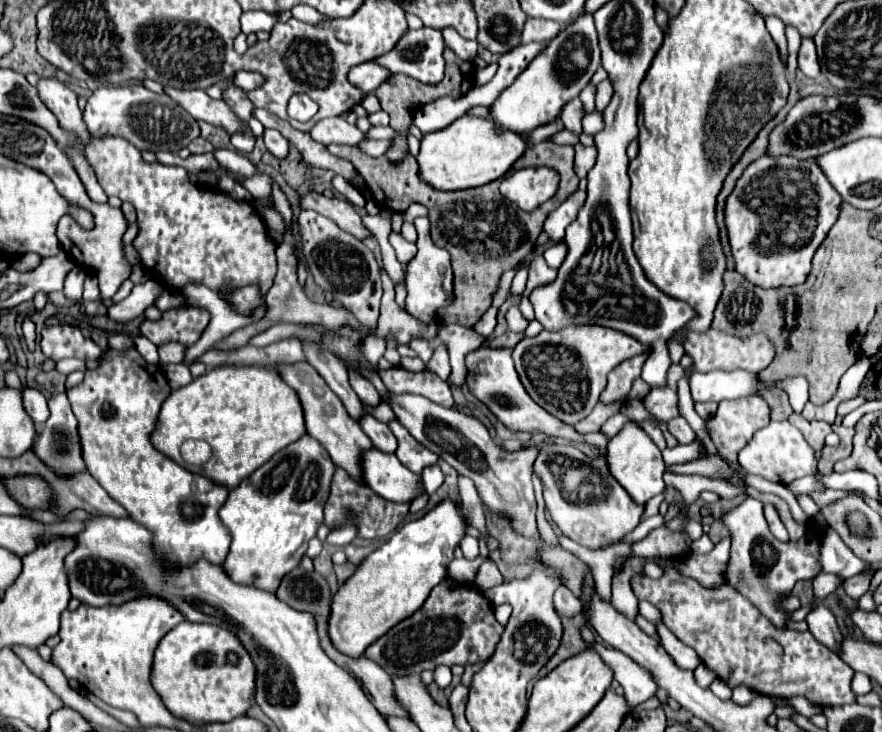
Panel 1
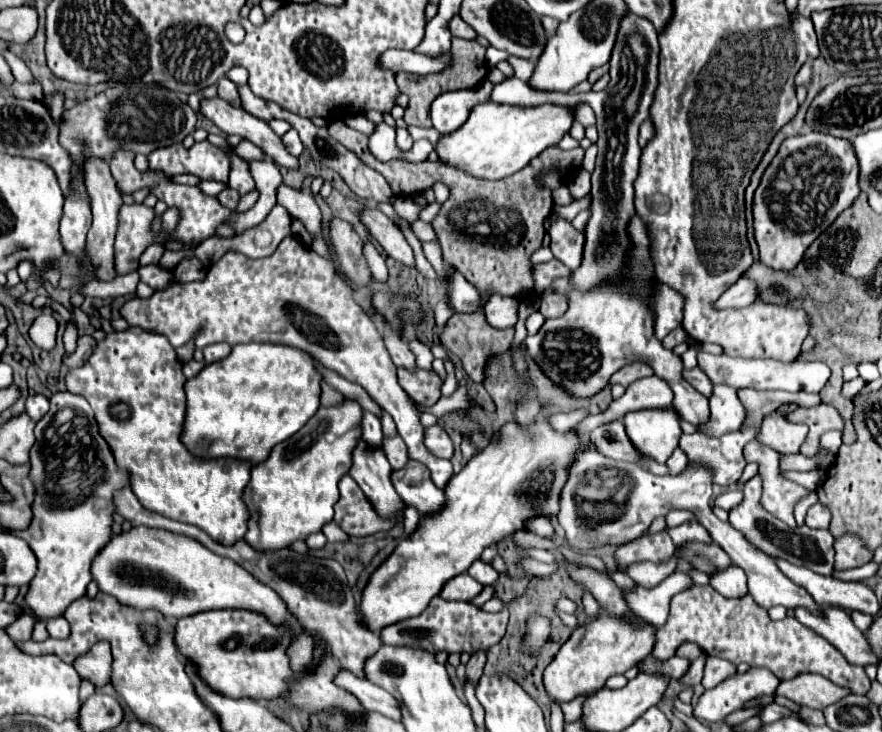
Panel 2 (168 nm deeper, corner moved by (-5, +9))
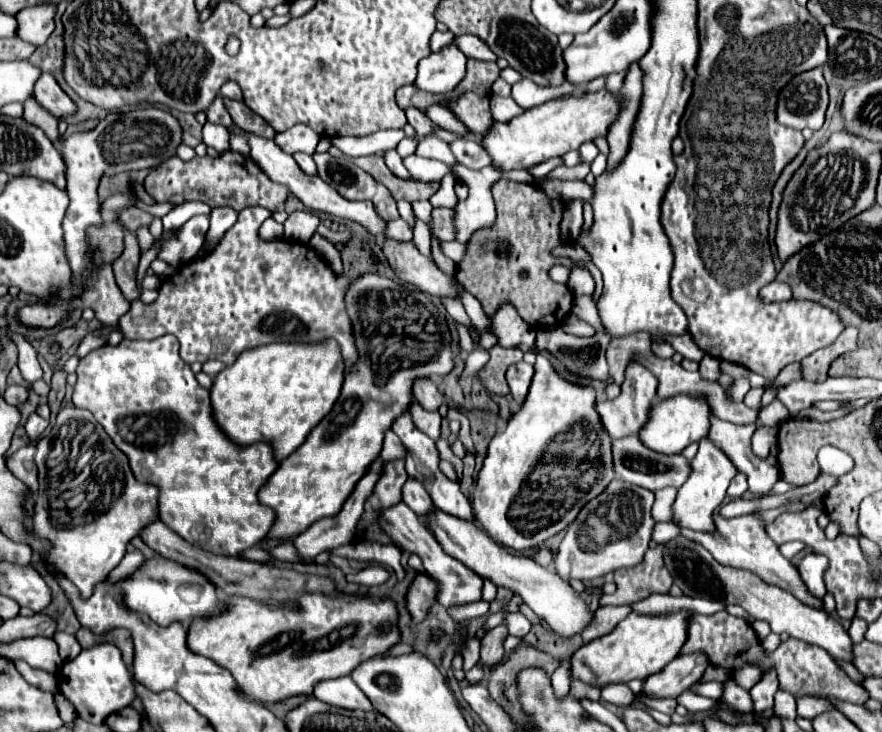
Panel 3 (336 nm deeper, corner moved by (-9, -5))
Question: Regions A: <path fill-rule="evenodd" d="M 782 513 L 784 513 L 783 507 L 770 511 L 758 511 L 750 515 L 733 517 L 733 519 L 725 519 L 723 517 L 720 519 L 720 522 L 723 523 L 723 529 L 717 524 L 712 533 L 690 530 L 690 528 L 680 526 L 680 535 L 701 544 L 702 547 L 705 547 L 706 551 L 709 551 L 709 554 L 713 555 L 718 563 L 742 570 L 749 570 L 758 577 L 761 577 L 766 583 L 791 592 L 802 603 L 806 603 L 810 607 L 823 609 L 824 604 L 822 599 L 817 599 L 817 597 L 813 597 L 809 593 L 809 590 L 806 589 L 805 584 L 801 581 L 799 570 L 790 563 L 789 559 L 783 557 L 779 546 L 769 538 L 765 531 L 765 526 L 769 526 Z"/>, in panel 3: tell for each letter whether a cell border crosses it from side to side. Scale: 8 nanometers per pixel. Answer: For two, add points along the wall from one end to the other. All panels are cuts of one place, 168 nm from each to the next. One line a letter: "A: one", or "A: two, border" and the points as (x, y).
A: one

